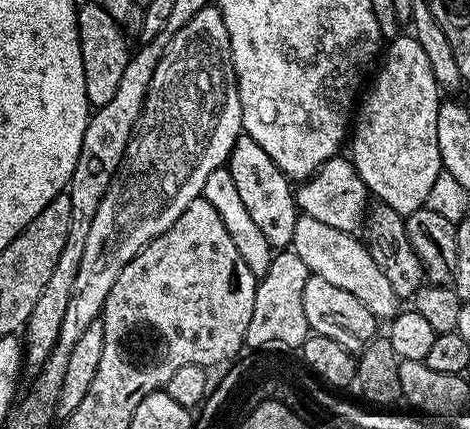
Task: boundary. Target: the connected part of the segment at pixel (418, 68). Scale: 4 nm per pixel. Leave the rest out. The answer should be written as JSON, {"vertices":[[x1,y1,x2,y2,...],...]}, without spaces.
{"vertices":[[399,34,393,37,381,53,381,64,382,69,373,73,374,85,371,86,370,93,368,88,361,97,360,107,352,124,348,156,354,161,367,193,375,201,392,206,392,210,396,210,405,218,426,207,428,193,438,175,444,171,440,146,436,142,436,114,440,103,440,89,432,74,432,62,428,62,427,56,424,55,424,46,420,46,420,42,415,40,413,35]]}

